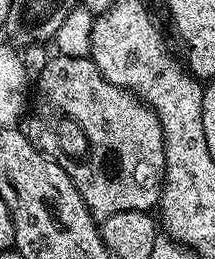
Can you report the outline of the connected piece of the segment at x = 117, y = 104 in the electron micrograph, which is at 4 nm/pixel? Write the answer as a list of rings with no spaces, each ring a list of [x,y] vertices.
[[[55,54],[50,57],[34,85],[33,103],[26,122],[25,131],[33,146],[57,162],[65,174],[69,174],[92,216],[104,218],[121,211],[150,213],[158,205],[167,165],[161,122],[149,105],[132,92],[126,92],[121,86],[109,82],[109,78],[105,78],[105,74],[101,74],[99,67],[87,56]]]

